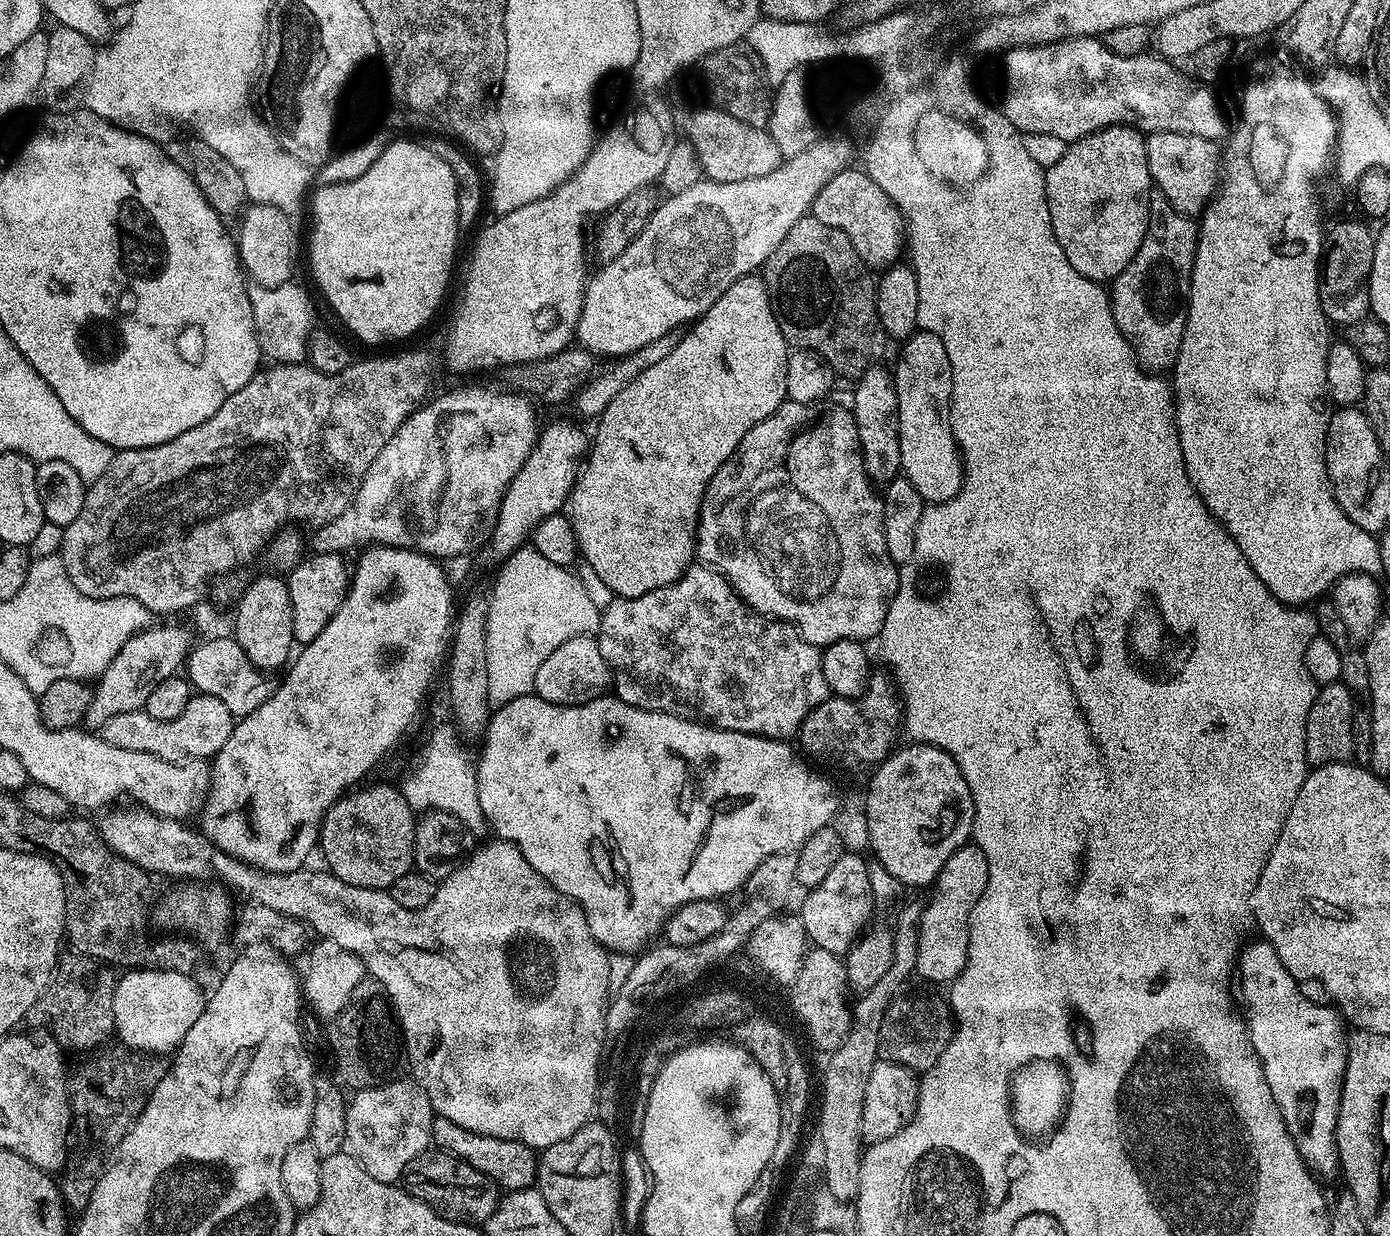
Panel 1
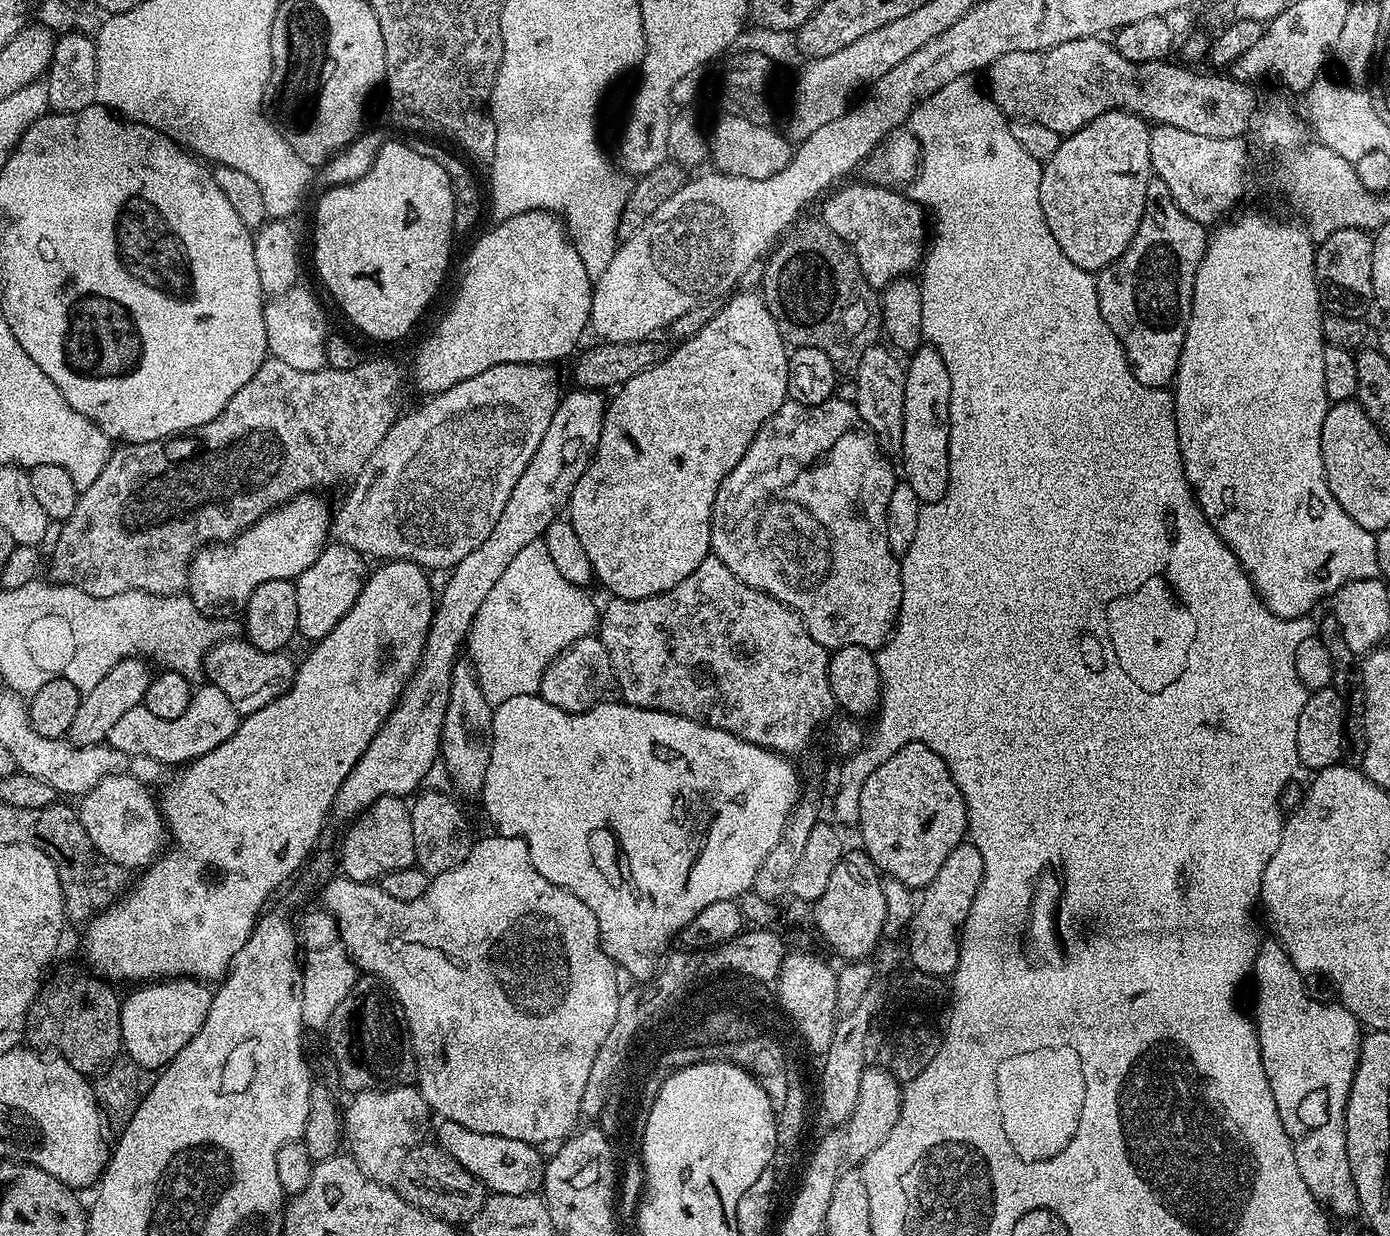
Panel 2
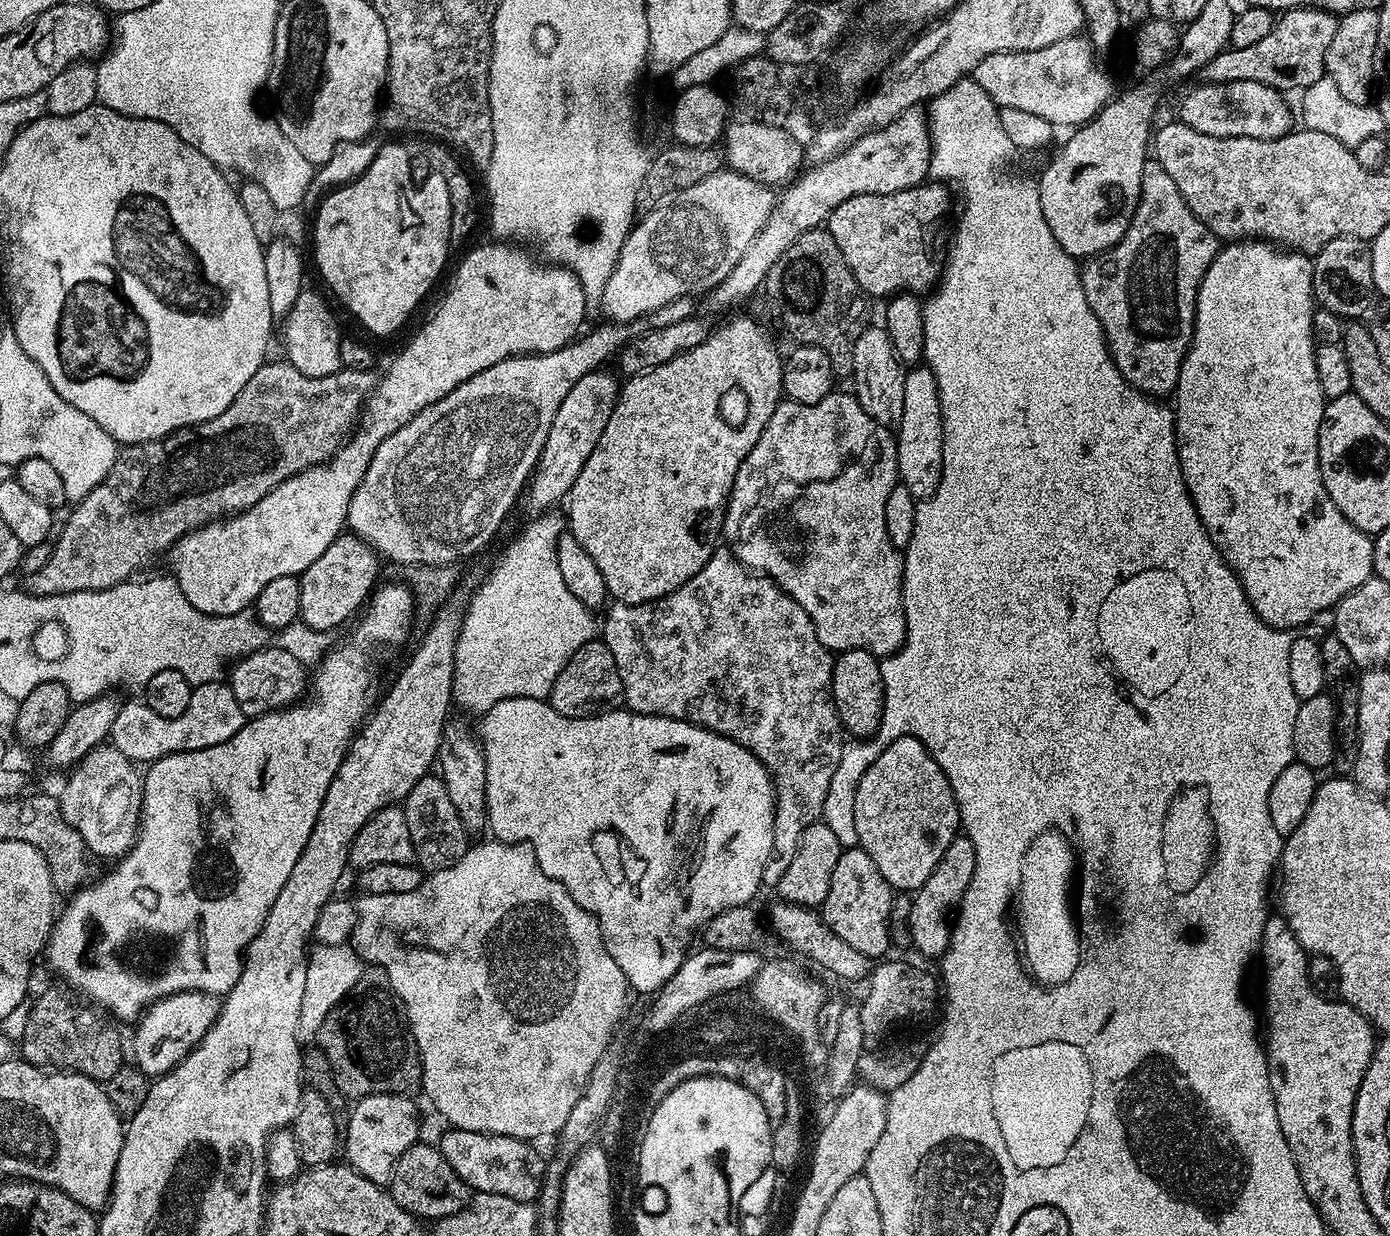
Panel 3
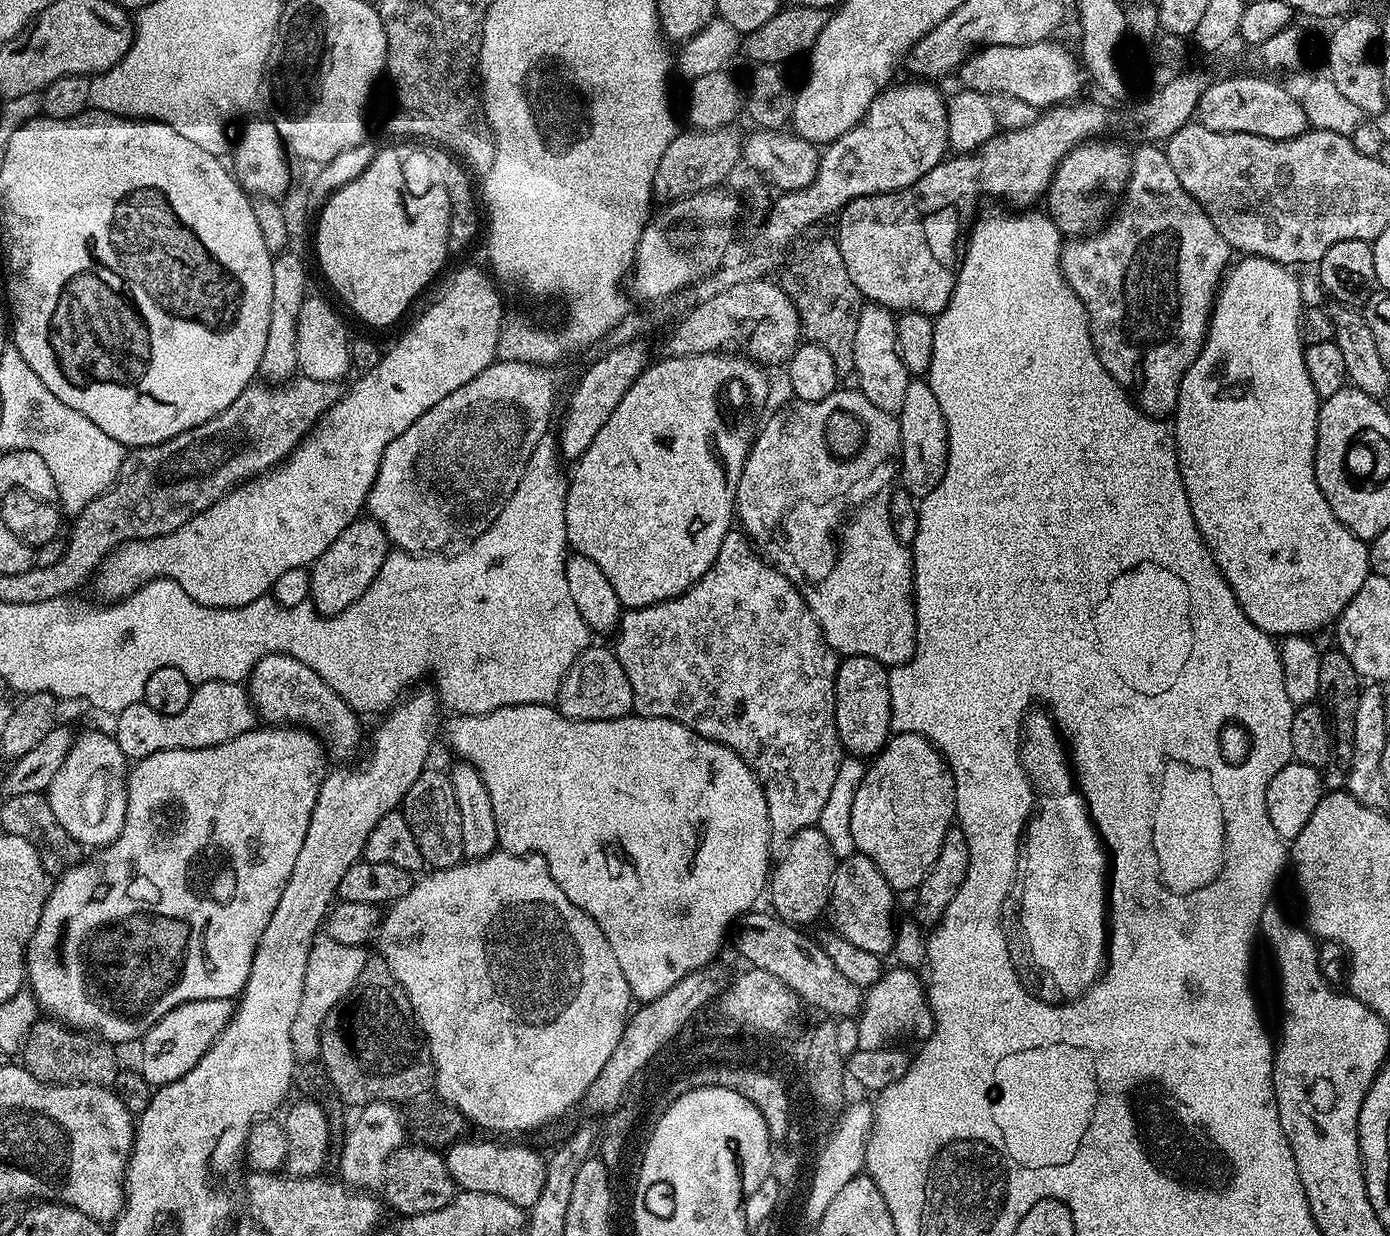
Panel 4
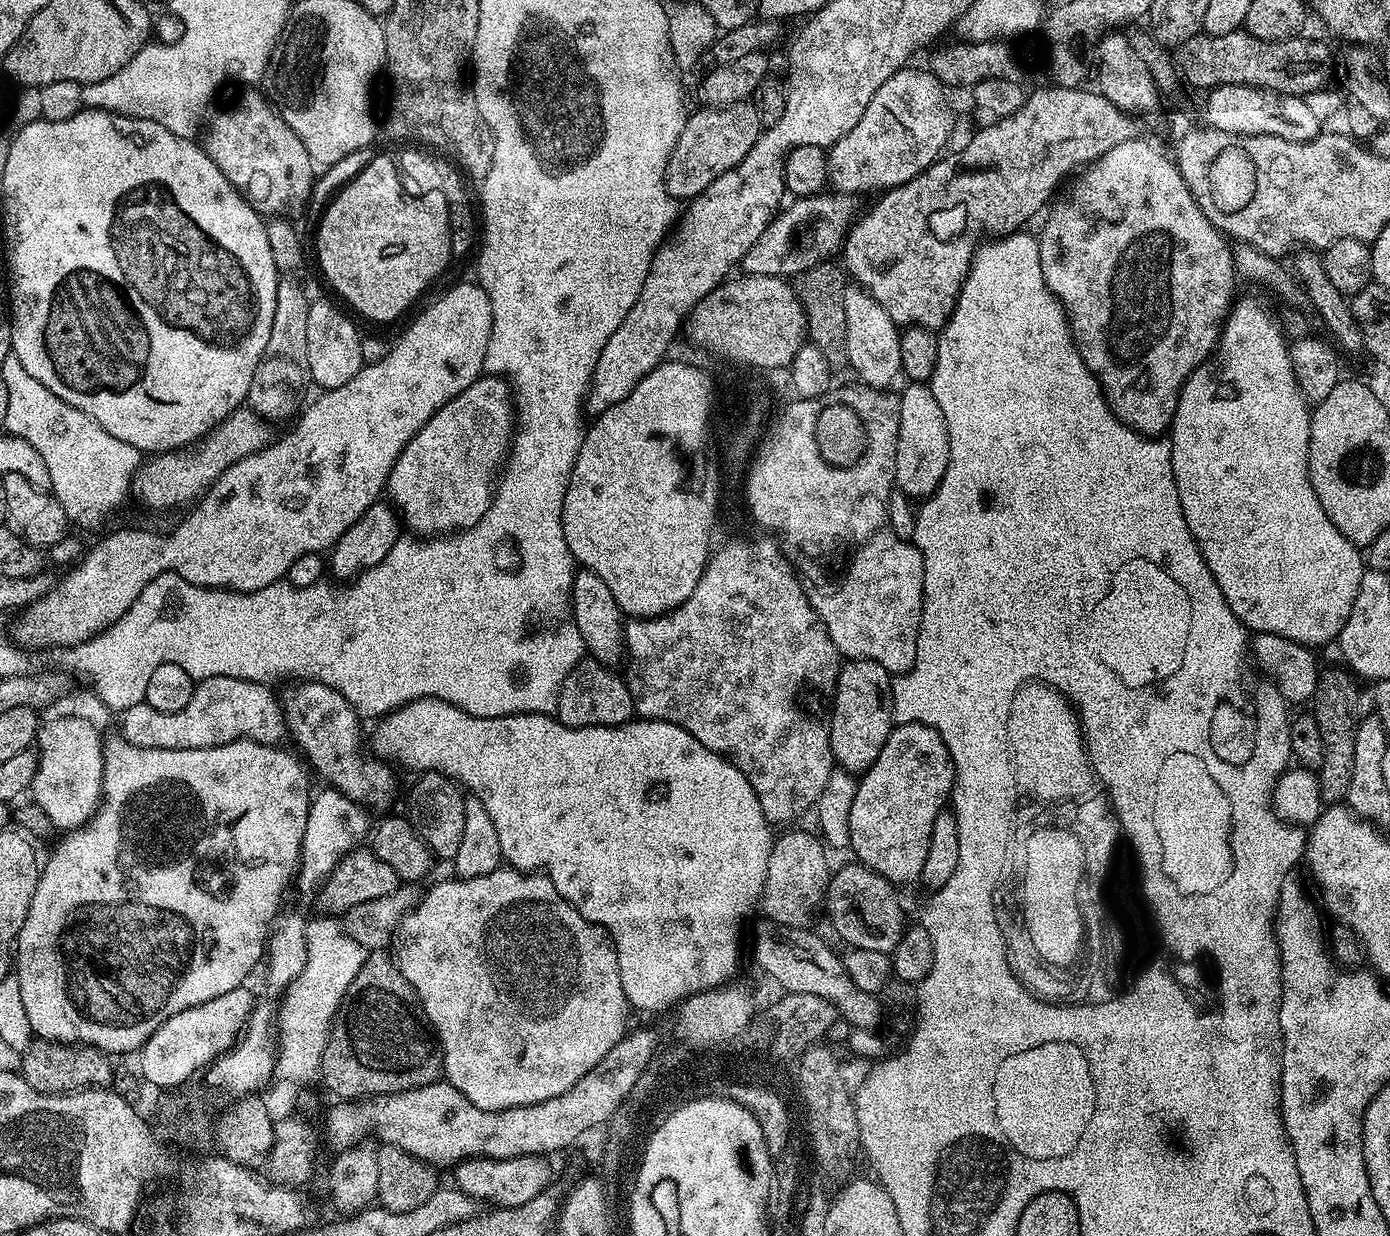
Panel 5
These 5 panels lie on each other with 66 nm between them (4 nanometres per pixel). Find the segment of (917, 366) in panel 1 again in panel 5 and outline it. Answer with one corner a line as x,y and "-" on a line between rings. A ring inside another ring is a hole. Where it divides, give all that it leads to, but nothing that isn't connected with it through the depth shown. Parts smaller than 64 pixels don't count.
912,382
907,386
909,388
898,396
900,425
895,487
909,498
927,498
936,491
946,474
946,466
950,462
950,438
946,418
938,407
938,398
934,398
931,387
924,382

